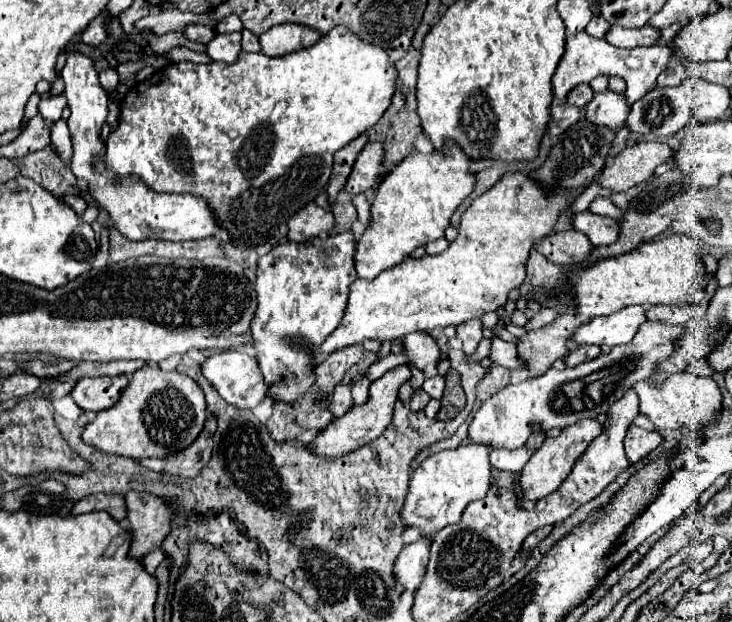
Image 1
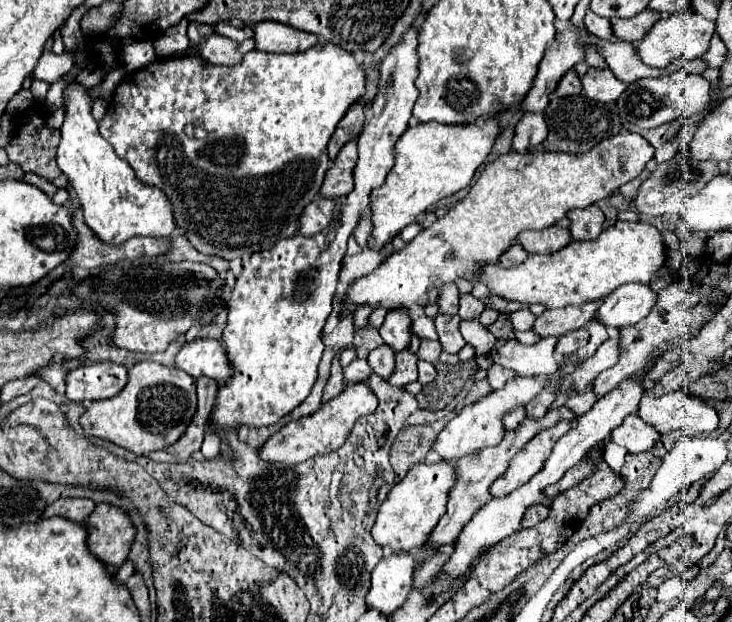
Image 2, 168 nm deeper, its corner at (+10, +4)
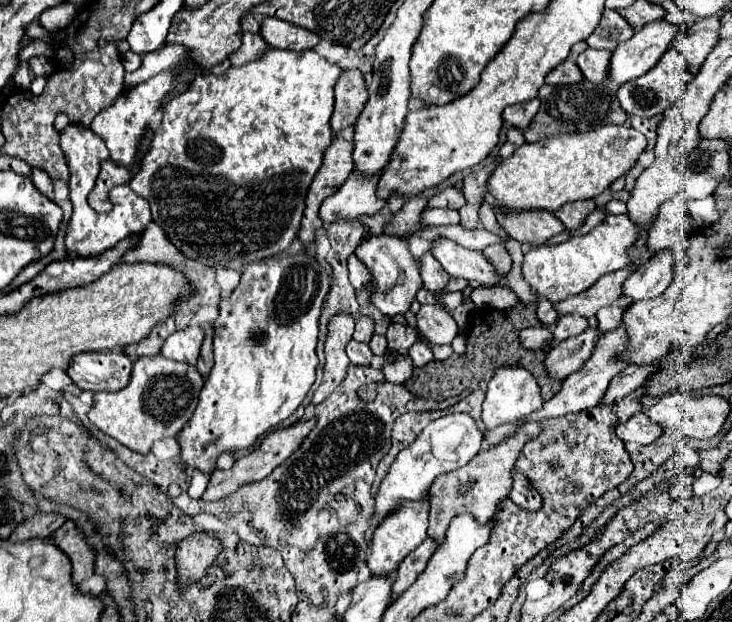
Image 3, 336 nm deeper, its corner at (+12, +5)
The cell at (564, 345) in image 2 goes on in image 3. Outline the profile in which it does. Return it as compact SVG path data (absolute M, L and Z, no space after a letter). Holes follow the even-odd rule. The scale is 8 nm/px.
M568 314L568 316L558 316L556 328L554 328L554 340L562 342L570 336L578 336L588 328L588 322L580 314Z

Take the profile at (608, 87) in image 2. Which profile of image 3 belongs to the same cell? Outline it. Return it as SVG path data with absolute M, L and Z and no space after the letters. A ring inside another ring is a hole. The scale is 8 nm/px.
M586 48L578 58L576 64L582 70L584 78L596 84L604 84L608 78L608 64L610 64L610 52L608 50L596 50Z

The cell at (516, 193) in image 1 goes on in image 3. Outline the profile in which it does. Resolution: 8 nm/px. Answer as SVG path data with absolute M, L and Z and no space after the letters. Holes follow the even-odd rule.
M604 124L594 128L592 132L576 132L576 134L552 134L540 142L520 146L510 158L502 160L488 180L488 192L494 198L494 208L506 210L540 210L546 208L548 212L556 212L560 206L576 200L596 198L604 192L616 178L624 176L638 160L638 156L646 148L646 138L642 132L634 130L632 126L620 124Z

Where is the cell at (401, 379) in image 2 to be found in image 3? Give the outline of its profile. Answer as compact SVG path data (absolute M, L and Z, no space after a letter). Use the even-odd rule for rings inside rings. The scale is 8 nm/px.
M392 322L392 324L388 326L386 338L388 338L388 348L390 348L392 352L408 354L408 348L418 340L418 332L416 332L414 326L404 326L404 324Z

